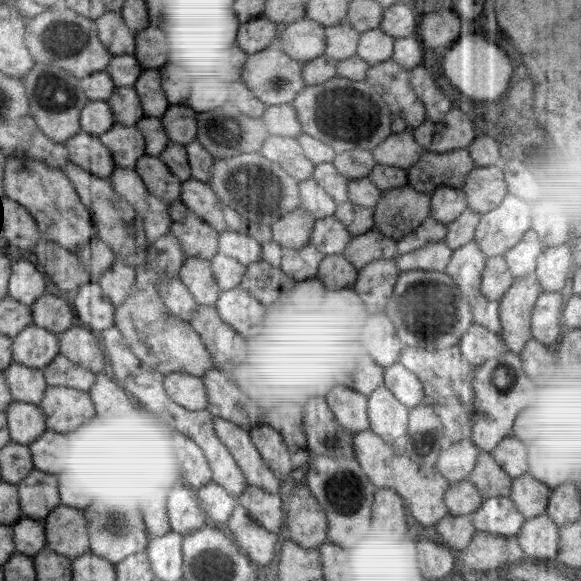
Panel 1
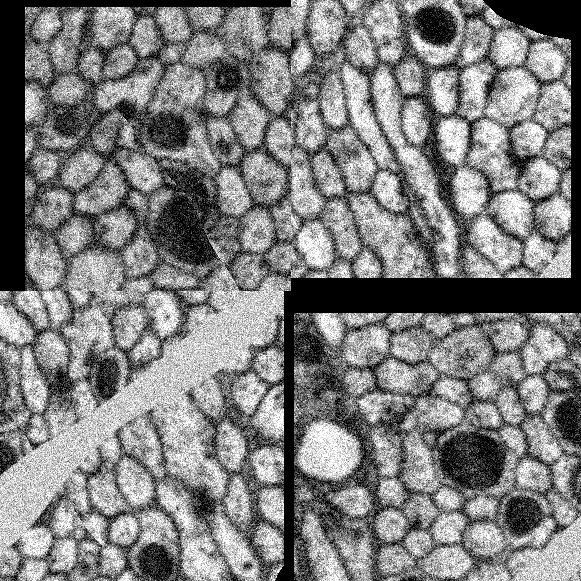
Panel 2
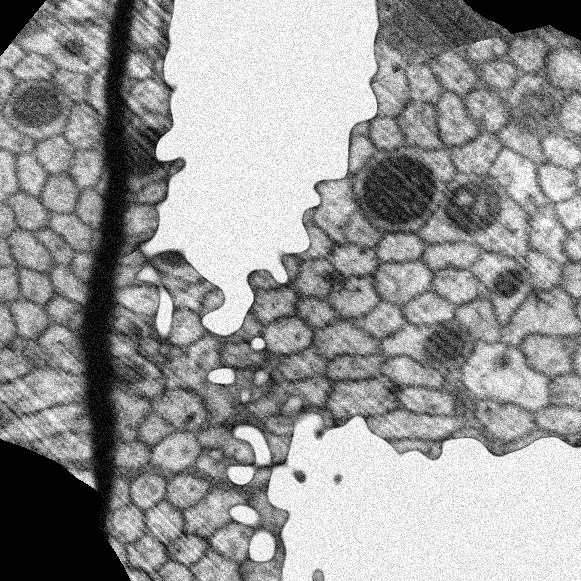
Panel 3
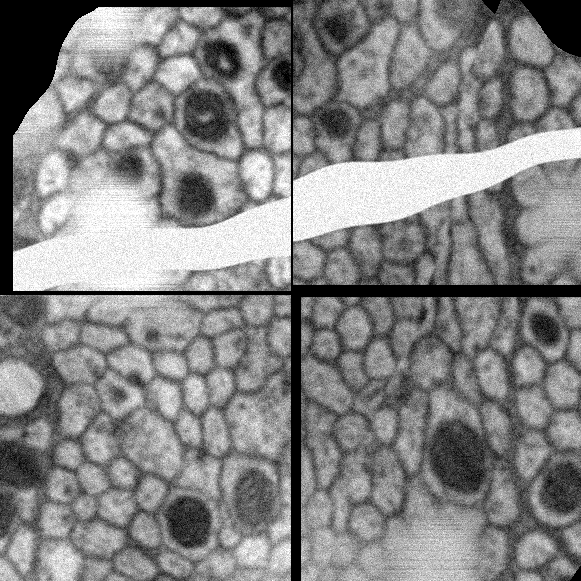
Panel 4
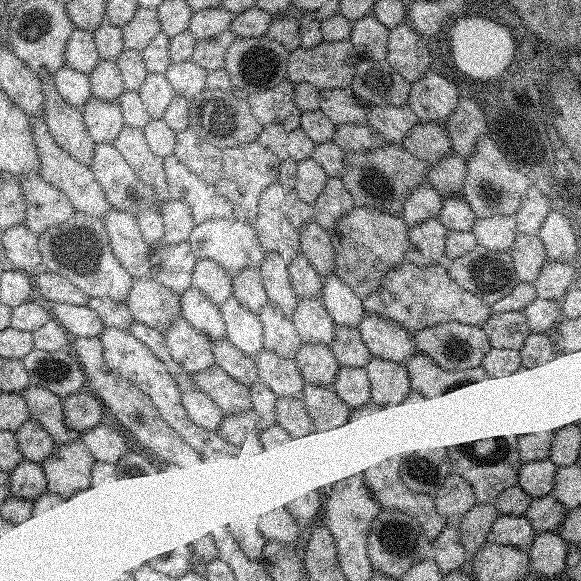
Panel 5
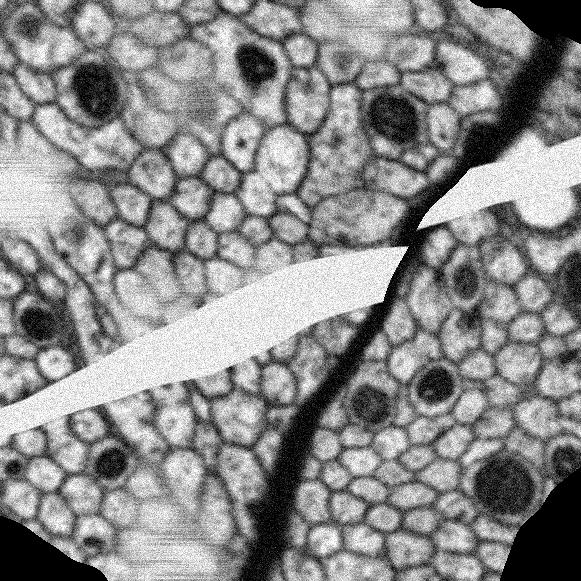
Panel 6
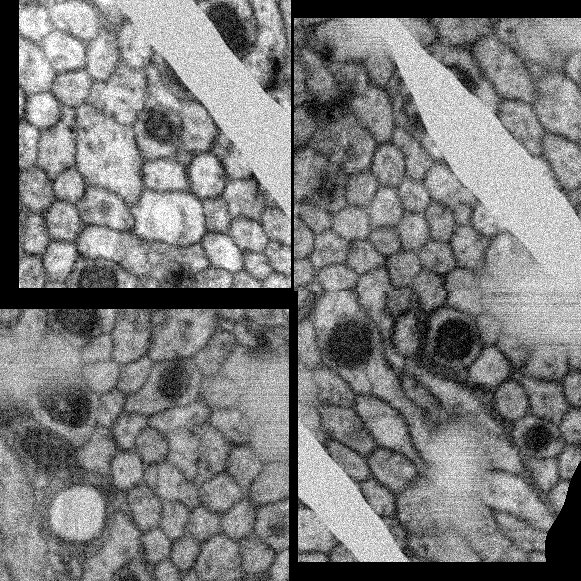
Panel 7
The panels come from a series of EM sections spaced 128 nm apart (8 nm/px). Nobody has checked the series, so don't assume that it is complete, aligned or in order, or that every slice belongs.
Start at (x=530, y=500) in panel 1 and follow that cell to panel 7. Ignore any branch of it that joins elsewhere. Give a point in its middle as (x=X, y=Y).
(x=26, y=64)

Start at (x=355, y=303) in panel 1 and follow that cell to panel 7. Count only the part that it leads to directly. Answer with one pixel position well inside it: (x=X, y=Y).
(x=221, y=253)

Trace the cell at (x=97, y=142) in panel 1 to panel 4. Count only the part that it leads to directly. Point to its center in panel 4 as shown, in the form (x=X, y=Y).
(x=388, y=478)

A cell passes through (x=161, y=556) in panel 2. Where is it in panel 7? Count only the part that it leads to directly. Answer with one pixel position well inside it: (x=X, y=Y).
(x=516, y=119)

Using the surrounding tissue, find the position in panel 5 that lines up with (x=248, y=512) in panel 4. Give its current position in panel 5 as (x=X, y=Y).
(x=214, y=104)

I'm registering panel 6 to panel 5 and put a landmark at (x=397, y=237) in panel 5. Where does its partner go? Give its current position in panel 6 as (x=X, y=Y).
(x=389, y=203)

